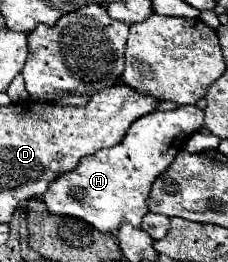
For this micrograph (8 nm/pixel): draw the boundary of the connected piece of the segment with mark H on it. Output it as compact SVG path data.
M181 106L171 112L151 112L139 118L117 146L83 156L73 172L51 182L43 202L51 214L73 216L91 224L99 232L117 232L123 222L141 228L141 220L149 214L147 198L155 178L167 170L185 140L204 127L204 111L197 106Z

